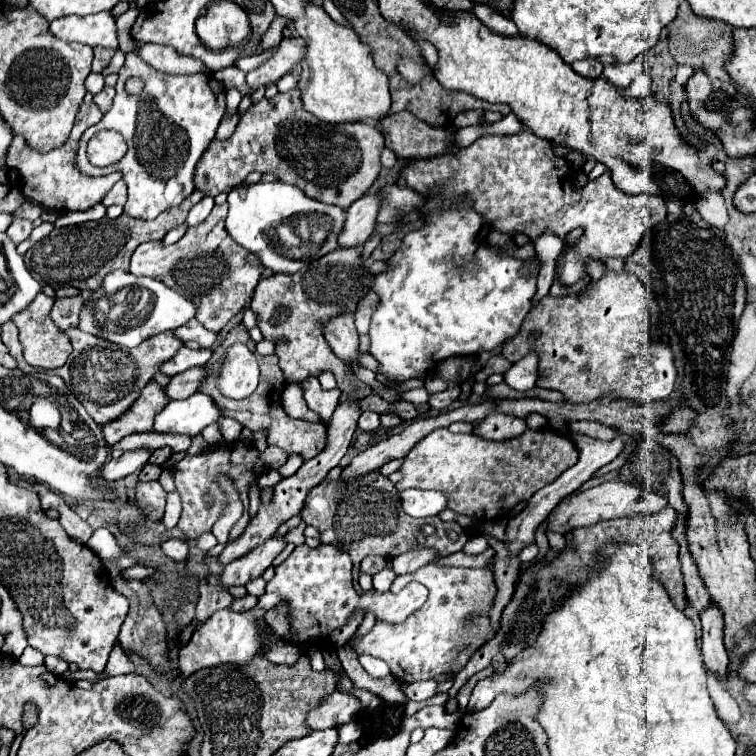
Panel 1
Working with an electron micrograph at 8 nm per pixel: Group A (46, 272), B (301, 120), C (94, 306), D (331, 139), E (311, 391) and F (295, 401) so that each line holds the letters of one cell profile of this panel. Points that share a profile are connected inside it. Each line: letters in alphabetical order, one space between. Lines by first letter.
A
B D
C
E
F

